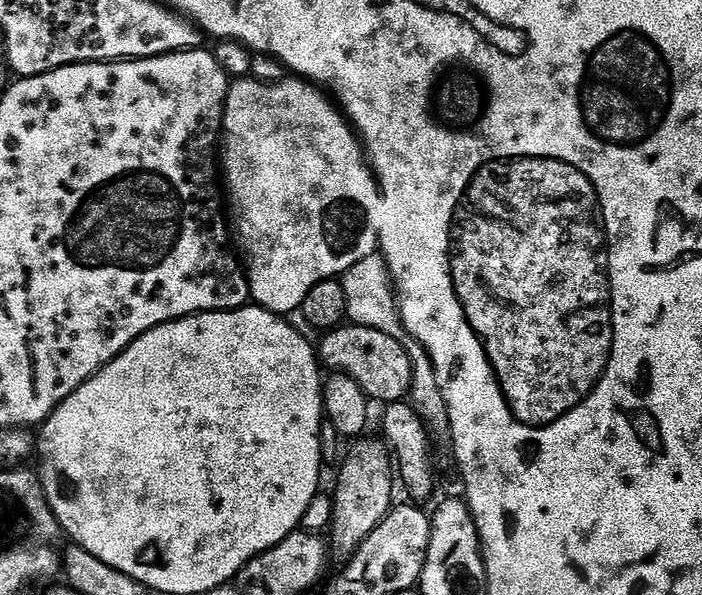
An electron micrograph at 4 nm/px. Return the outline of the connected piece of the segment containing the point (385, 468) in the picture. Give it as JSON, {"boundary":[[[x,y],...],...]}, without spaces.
{"boundary":[[[360,438],[348,452],[340,473],[336,476],[336,493],[331,493],[333,516],[330,525],[333,549],[341,548],[345,554],[351,554],[360,543],[376,529],[394,507],[392,500],[392,480],[394,484],[394,456],[389,445],[383,439],[368,440]]]}

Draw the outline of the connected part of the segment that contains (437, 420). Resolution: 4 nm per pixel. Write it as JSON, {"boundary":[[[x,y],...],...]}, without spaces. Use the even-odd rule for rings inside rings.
{"boundary":[[[372,253],[361,262],[356,263],[341,277],[341,284],[346,292],[347,319],[353,324],[362,327],[380,330],[392,336],[402,345],[412,364],[412,380],[409,399],[416,413],[422,418],[429,434],[429,441],[434,449],[437,471],[447,474],[447,480],[456,485],[461,481],[456,466],[456,455],[453,452],[453,432],[450,430],[449,408],[442,397],[441,387],[438,386],[437,372],[434,370],[433,360],[429,352],[421,346],[408,331],[406,331],[399,312],[399,303],[395,296],[395,289],[388,272],[388,264],[383,255]]]}

